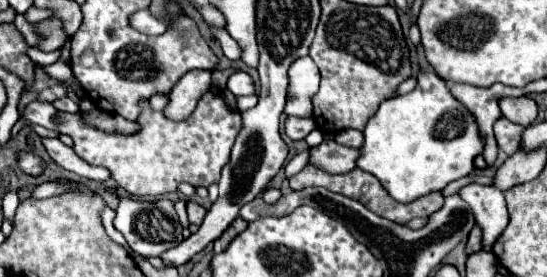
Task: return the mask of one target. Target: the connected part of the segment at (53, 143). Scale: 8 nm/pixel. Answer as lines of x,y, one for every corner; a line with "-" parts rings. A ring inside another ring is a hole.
43,138
43,146
47,148
47,154
59,164
63,166
65,170
69,172
75,172
77,176
83,176
83,178
91,178
91,180
107,180
111,178
111,172
103,166
91,166
87,164
83,158
79,158
75,154
73,148
65,146
59,138

